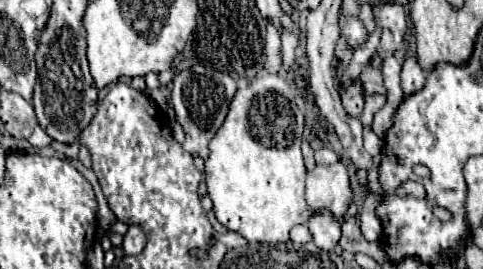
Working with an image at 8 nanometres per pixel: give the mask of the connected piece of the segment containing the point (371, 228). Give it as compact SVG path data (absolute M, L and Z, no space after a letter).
M369 193L369 197L363 203L363 209L359 213L361 233L365 235L367 241L379 241L381 235L383 235L383 223L379 223L379 217L375 215L379 203L381 203L381 195Z

